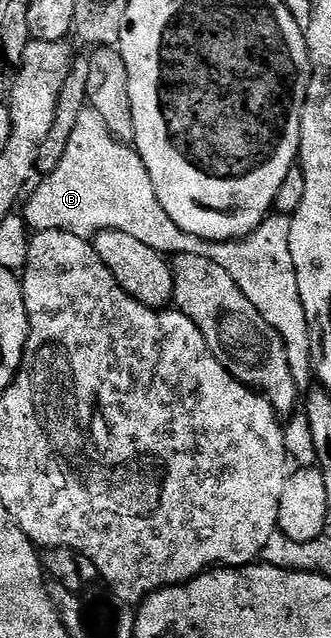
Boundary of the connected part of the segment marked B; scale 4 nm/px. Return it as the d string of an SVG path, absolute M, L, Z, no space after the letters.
M89 107L78 117L62 162L40 182L24 211L33 232L68 232L89 240L102 231L132 233L132 237L140 237L144 245L152 245L152 249L167 257L192 253L213 261L240 285L244 297L256 305L256 313L278 331L286 346L288 365L296 385L300 389L311 386L314 379L314 370L310 367L312 339L310 323L300 301L300 285L296 285L296 265L292 265L291 216L271 214L251 235L229 243L211 243L209 239L184 233L184 229L164 213L152 177L148 177L148 169L137 151L131 144L117 139L108 125L104 125L104 117Z

